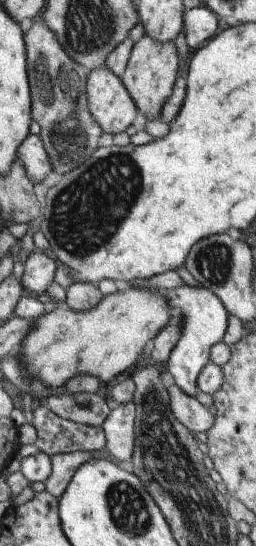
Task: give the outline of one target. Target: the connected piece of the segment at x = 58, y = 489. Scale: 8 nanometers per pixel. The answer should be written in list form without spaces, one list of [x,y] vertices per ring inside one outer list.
[[[108,449],[94,452],[71,452],[70,454],[52,456],[51,467],[53,471],[50,478],[44,483],[45,492],[49,492],[58,499],[62,498],[62,495],[67,491],[68,485],[75,477],[76,471],[95,456],[106,456],[114,462],[119,462],[111,455]]]

